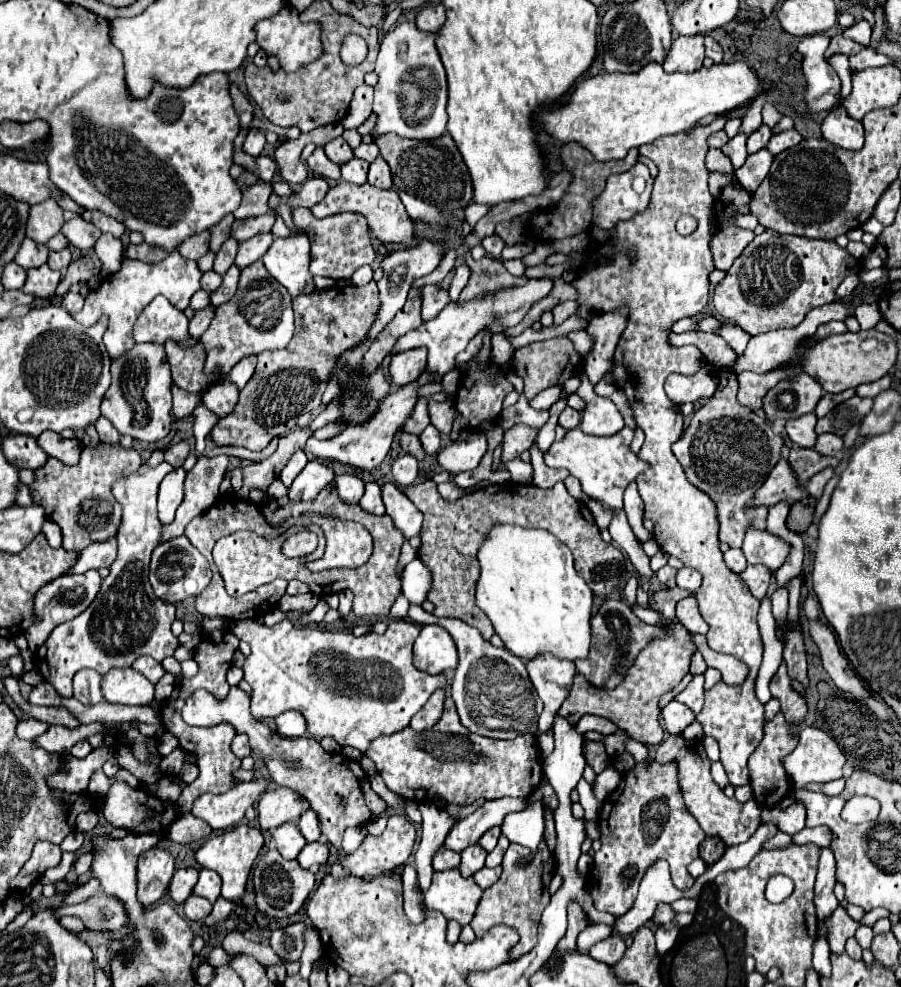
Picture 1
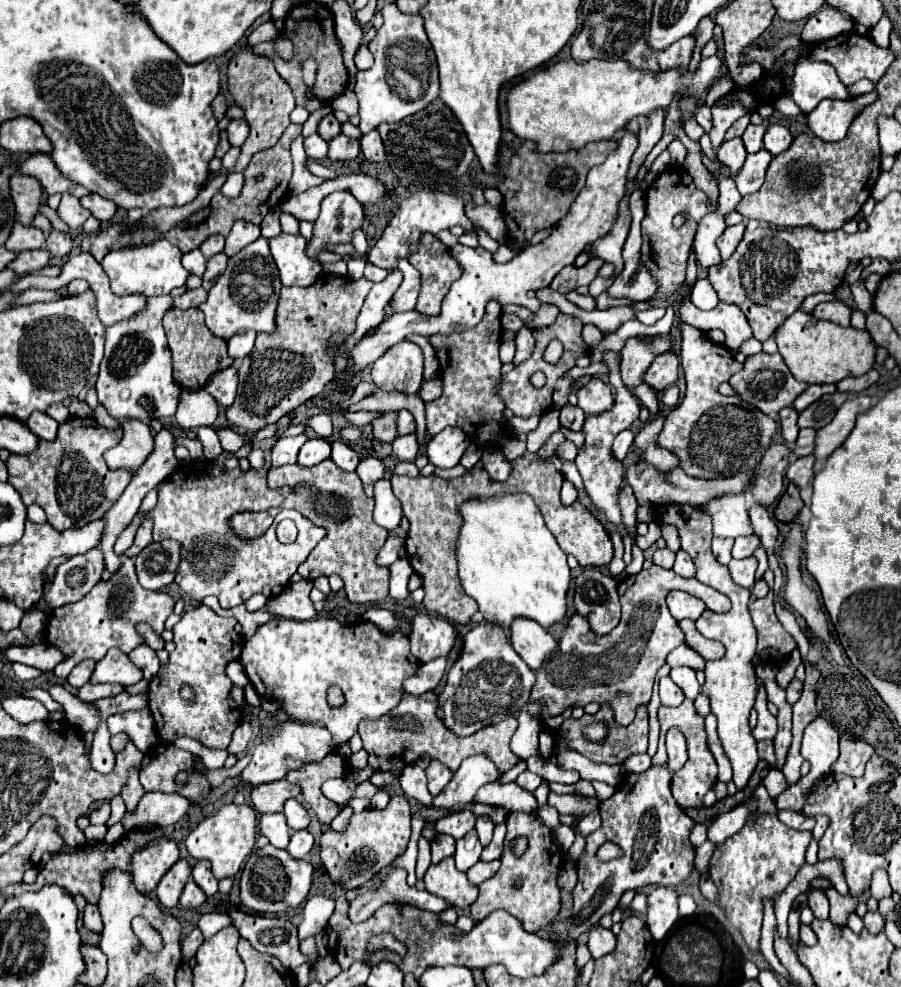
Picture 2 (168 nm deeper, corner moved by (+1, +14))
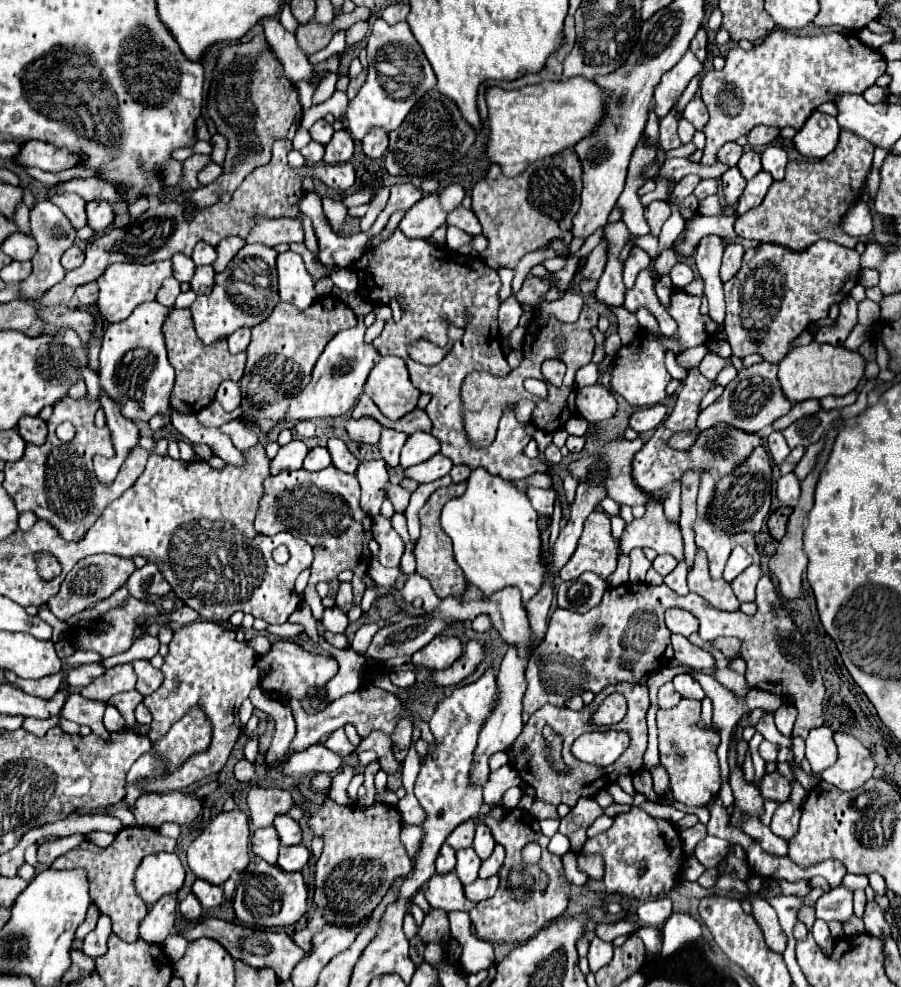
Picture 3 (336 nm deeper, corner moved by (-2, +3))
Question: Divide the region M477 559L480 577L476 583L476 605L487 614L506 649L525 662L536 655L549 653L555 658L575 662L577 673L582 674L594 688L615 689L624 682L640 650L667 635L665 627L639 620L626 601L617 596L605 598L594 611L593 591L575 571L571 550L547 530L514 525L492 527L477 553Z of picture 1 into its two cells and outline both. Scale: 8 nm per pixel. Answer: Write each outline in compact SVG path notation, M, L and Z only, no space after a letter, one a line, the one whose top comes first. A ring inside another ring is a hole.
M498 525L487 535L477 559L480 577L476 583L476 605L487 614L506 649L525 662L546 653L570 662L587 658L592 641L593 591L575 571L571 550L563 542L544 529Z
M617 596L605 598L597 606L591 626L590 653L587 658L576 660L575 665L577 673L582 674L594 688L598 689L615 689L617 685L623 683L640 650L648 647L650 642L667 635L665 627L646 624L639 620L626 601L617 598Z

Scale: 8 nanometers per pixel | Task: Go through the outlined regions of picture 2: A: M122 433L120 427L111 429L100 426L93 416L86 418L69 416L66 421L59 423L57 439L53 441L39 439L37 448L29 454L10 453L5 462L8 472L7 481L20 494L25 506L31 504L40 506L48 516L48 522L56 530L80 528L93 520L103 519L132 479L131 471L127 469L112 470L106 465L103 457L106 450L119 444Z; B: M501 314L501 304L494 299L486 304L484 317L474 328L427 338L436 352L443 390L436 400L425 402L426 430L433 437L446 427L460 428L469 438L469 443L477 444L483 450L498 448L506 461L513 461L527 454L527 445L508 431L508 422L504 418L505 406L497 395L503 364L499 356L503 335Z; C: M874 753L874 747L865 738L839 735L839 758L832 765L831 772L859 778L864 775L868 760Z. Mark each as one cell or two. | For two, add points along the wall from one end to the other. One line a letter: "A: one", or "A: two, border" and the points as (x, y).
A: one
B: one
C: one

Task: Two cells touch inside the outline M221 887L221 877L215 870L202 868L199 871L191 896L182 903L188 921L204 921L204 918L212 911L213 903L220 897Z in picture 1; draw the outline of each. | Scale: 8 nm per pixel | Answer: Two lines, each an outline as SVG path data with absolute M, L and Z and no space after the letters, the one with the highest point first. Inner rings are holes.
M202 868L199 871L198 880L193 887L192 894L207 898L211 903L214 903L220 897L221 887L222 881L219 874L215 870Z
M192 893L182 905L188 921L198 920L203 922L204 918L206 918L213 909L213 903L211 903L211 901L207 900L207 898L202 898L202 896L195 896L195 894Z

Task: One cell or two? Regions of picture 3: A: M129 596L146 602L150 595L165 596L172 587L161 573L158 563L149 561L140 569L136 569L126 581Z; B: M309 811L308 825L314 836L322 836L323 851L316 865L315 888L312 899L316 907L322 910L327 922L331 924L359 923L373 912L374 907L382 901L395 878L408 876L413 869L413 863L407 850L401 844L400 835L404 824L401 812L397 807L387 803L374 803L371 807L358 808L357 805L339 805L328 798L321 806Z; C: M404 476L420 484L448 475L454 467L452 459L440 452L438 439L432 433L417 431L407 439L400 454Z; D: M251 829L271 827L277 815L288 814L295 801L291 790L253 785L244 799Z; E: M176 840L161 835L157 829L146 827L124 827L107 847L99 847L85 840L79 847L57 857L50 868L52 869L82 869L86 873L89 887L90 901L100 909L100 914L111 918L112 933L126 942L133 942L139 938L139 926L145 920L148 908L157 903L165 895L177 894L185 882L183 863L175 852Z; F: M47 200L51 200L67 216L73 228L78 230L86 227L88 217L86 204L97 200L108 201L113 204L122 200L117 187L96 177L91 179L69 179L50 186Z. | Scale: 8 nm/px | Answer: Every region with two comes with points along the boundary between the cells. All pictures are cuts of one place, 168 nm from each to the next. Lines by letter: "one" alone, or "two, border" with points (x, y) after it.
A: one
B: one
C: two, border (440, 452), (433, 454), (416, 465), (404, 468)
D: one
E: two, border (174, 851), (151, 853), (134, 870), (133, 886), (136, 893), (149, 906)
F: two, border (49, 199), (55, 194), (75, 193), (86, 203)

